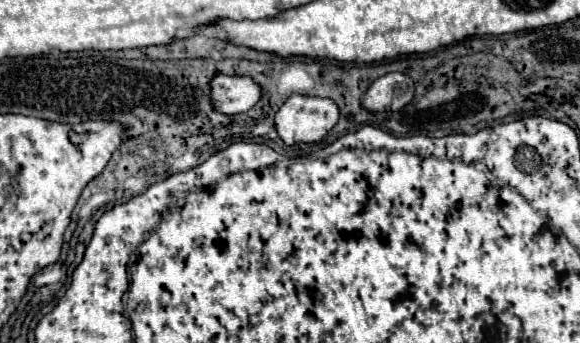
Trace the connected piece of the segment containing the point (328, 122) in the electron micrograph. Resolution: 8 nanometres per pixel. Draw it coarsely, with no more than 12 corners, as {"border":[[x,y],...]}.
{"border":[[291,95],[275,113],[287,145],[321,141],[339,121],[331,99]]}

